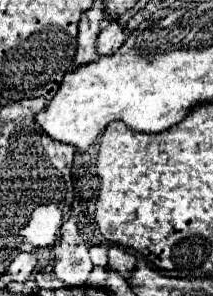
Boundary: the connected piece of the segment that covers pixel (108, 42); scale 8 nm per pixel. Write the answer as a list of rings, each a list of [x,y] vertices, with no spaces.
[[[111,21],[99,33],[99,39],[97,39],[97,51],[99,51],[99,55],[111,55],[111,53],[115,53],[123,45],[123,41],[127,39],[125,33],[127,31],[117,21]]]

